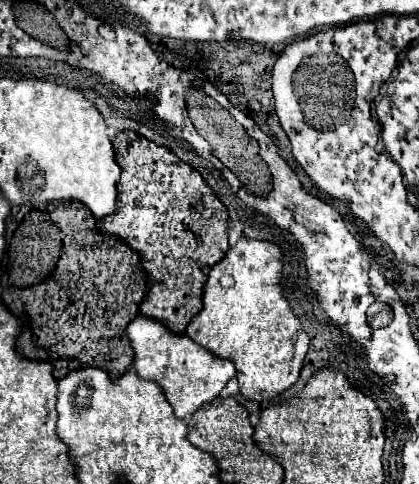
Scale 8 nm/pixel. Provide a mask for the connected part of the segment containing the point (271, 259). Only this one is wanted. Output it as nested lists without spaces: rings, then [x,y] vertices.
[[[241,238],[235,248],[229,248],[225,258],[215,264],[209,272],[205,290],[203,290],[203,308],[201,312],[189,322],[187,336],[201,344],[203,348],[211,350],[223,360],[231,360],[237,368],[239,380],[239,394],[245,400],[253,402],[271,402],[283,392],[287,392],[299,378],[303,358],[309,350],[309,336],[301,328],[301,322],[289,308],[287,300],[281,294],[279,278],[281,278],[281,250],[269,242],[257,242]]]

